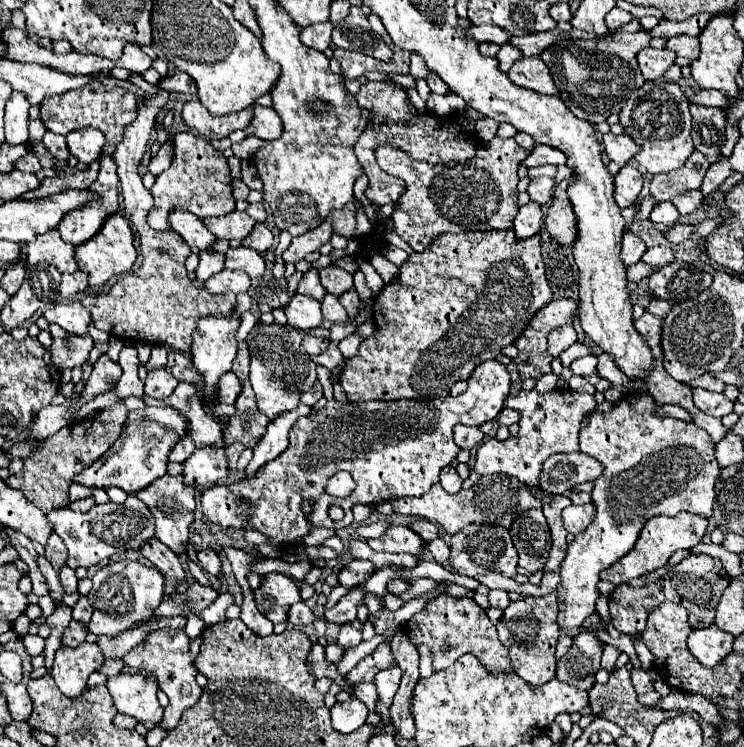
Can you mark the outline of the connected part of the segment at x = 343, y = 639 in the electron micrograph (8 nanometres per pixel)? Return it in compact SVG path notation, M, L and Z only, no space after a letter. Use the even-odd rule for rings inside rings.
M342 625L340 633L338 633L338 645L340 645L340 647L352 649L352 647L356 647L360 641L362 641L362 633L360 633L360 631L352 629L350 625Z

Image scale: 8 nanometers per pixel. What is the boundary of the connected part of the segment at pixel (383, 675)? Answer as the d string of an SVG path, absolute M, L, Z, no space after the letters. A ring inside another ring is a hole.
M392 665L390 669L380 671L374 679L374 685L378 689L378 701L376 701L376 715L380 717L380 721L376 725L378 729L384 729L390 723L390 705L392 705L392 699L394 699L396 691L398 691L400 677L402 677L400 667Z

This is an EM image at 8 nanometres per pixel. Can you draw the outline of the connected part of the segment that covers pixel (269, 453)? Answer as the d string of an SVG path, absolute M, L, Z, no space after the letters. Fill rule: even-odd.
M298 405L296 411L286 411L276 421L268 423L268 431L264 433L264 439L254 447L254 457L246 469L246 479L252 479L268 461L276 459L286 447L288 447L288 431L296 423L298 417L310 415L312 407Z

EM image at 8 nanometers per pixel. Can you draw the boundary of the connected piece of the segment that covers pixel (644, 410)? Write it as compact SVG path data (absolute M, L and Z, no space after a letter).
M628 393L628 395L624 395L624 397L612 407L612 411L608 411L608 413L594 411L594 413L590 415L588 423L580 429L580 451L584 451L584 453L596 457L598 461L602 461L602 463L604 463L604 473L602 473L602 477L598 477L598 479L594 481L594 489L592 489L592 493L590 493L590 495L592 495L592 503L596 505L596 519L594 519L592 525L586 527L584 533L576 535L574 541L568 545L568 547L570 547L570 553L566 553L564 563L562 563L562 569L560 569L562 581L560 581L560 585L558 585L558 607L560 607L560 611L558 611L558 625L560 625L560 629L562 629L564 633L568 633L568 635L576 635L578 629L582 627L584 619L596 611L596 609L594 609L596 599L598 599L598 587L596 587L596 583L600 581L600 571L606 569L606 567L610 567L610 565L616 563L618 559L622 559L622 557L634 547L634 543L636 543L636 539L638 539L638 535L640 535L640 529L644 527L644 523L646 523L650 517L654 517L654 515L670 515L670 517L672 517L672 515L678 515L680 511L700 513L700 515L704 515L704 517L710 517L710 515L712 515L714 483L716 483L716 479L718 479L718 475L720 475L720 465L718 465L718 461L716 461L716 457L714 457L714 443L712 443L710 435L708 435L704 429L696 427L694 423L686 423L686 421L678 421L678 419L670 419L670 417L658 417L658 415L656 415L658 407L660 407L660 405L650 397L650 393Z

